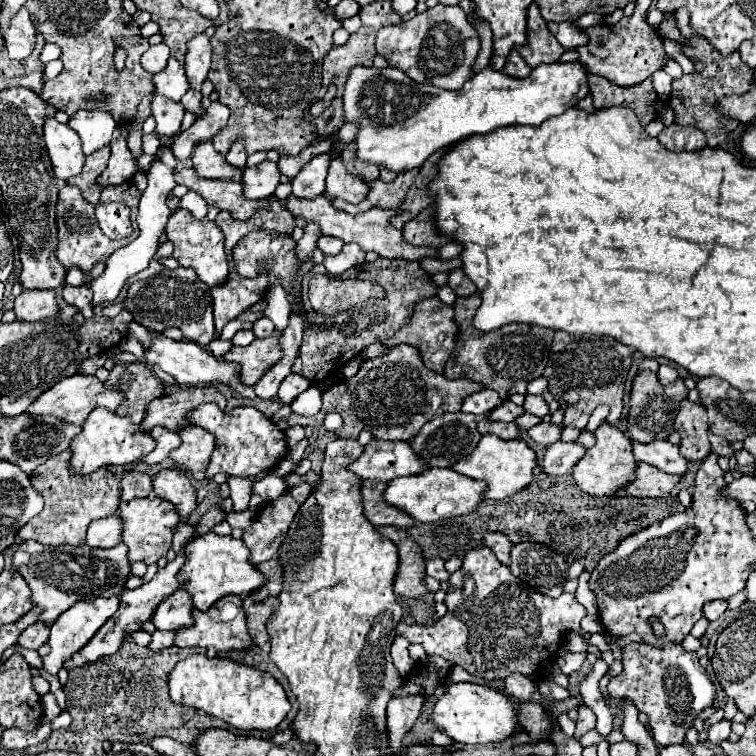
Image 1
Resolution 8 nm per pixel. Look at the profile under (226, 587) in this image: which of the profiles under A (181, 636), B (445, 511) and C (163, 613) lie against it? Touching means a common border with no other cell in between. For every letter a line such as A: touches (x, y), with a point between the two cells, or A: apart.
A: touches (217, 600)
B: apart
C: touches (189, 597)

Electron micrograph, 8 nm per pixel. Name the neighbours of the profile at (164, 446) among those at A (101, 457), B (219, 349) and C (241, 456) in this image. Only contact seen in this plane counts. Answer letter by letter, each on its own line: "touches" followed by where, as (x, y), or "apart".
A: touches (154, 445)
B: apart
C: apart

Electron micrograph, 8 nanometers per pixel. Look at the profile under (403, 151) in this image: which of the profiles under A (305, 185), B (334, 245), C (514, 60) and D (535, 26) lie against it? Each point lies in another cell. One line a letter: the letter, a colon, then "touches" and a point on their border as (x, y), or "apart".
A: apart
B: apart
C: touches (516, 77)
D: touches (544, 63)

